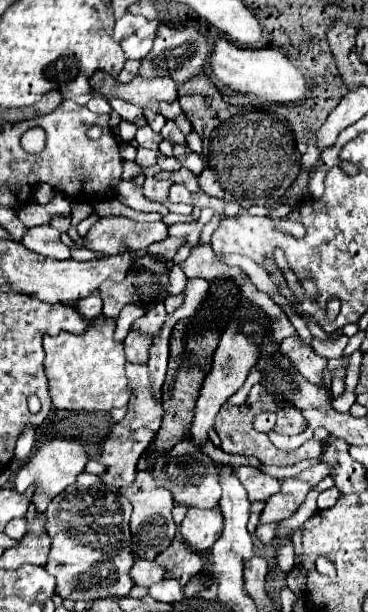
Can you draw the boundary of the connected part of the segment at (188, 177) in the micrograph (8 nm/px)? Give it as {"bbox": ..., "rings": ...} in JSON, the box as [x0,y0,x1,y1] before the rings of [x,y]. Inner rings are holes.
{"bbox":[157,168,201,192],"rings":[[[181,168],[181,170],[177,170],[177,172],[159,172],[157,178],[169,178],[171,182],[181,182],[181,184],[185,184],[187,190],[191,190],[191,192],[199,192],[199,190],[201,190],[199,184],[197,184],[197,178],[195,178],[187,168]]]}

